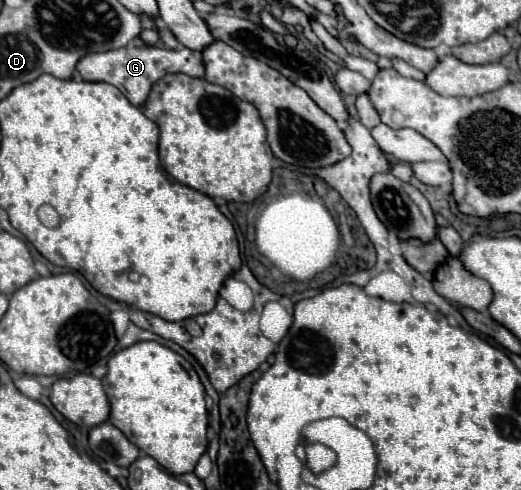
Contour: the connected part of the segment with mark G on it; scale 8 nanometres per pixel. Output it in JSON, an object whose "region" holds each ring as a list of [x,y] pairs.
{"region":[[[120,47],[120,49],[110,49],[104,53],[86,53],[78,65],[76,65],[78,73],[82,75],[82,79],[86,81],[104,81],[110,83],[114,87],[118,87],[128,99],[130,103],[134,103],[136,107],[142,107],[148,91],[152,87],[152,83],[156,83],[162,75],[166,73],[186,73],[190,77],[204,77],[204,63],[202,63],[202,55],[198,51],[192,49],[162,49],[162,47]]]}

